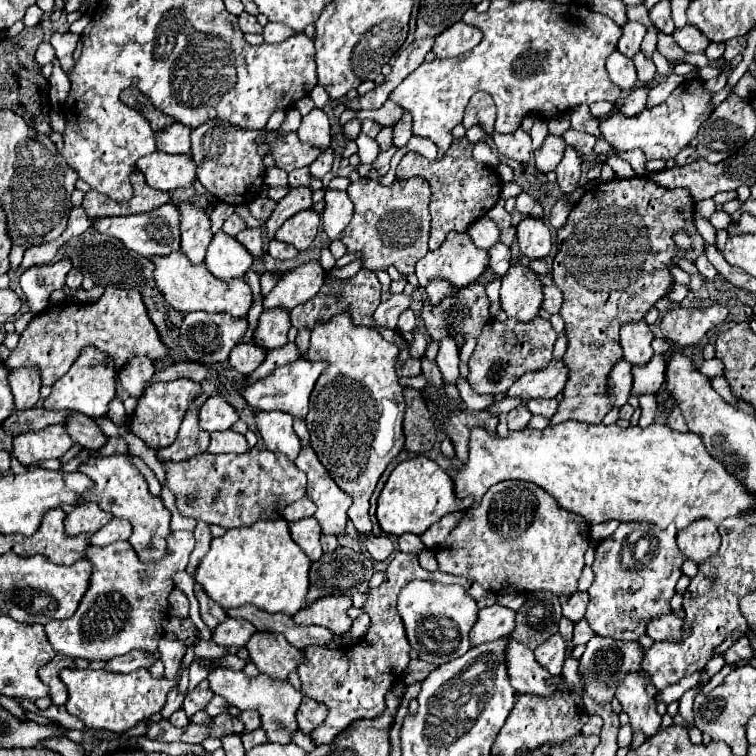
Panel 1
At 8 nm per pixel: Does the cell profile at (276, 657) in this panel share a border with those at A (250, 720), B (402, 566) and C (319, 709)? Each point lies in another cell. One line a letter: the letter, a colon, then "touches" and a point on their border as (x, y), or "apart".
A: apart
B: touches (302, 659)
C: apart

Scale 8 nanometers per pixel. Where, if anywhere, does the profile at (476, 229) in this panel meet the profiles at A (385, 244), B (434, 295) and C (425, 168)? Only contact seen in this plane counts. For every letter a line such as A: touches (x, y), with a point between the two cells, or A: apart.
A: apart
B: apart
C: touches (475, 221)

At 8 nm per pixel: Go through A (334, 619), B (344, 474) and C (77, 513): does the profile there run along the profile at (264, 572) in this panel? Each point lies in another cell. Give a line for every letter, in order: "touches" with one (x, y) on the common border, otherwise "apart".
A: touches (300, 610)
B: apart
C: apart

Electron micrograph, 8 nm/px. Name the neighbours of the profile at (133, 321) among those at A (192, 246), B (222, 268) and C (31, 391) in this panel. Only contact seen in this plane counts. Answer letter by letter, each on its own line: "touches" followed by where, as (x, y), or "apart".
A: apart
B: apart
C: touches (28, 365)

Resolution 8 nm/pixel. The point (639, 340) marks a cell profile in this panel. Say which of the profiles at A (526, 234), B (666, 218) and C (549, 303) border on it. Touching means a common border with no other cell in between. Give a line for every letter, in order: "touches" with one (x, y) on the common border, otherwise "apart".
A: apart
B: touches (619, 334)
C: apart

